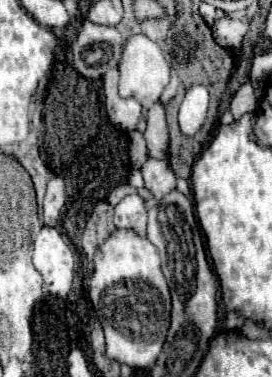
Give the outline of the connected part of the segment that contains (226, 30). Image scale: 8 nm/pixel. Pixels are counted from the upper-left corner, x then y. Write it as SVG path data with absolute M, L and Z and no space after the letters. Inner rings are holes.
M223 16L219 20L215 20L213 24L213 38L219 46L227 48L227 50L239 50L241 48L241 42L245 38L249 30L249 24L243 22L243 20L237 20L237 18L231 18L231 16Z

